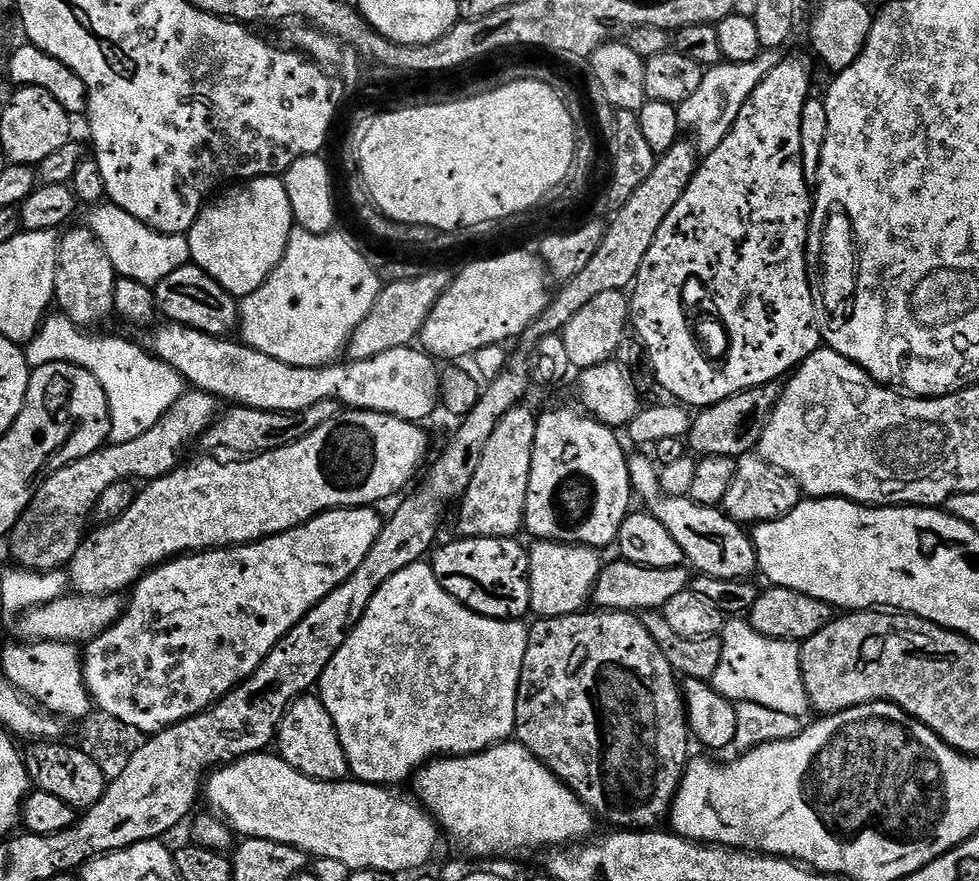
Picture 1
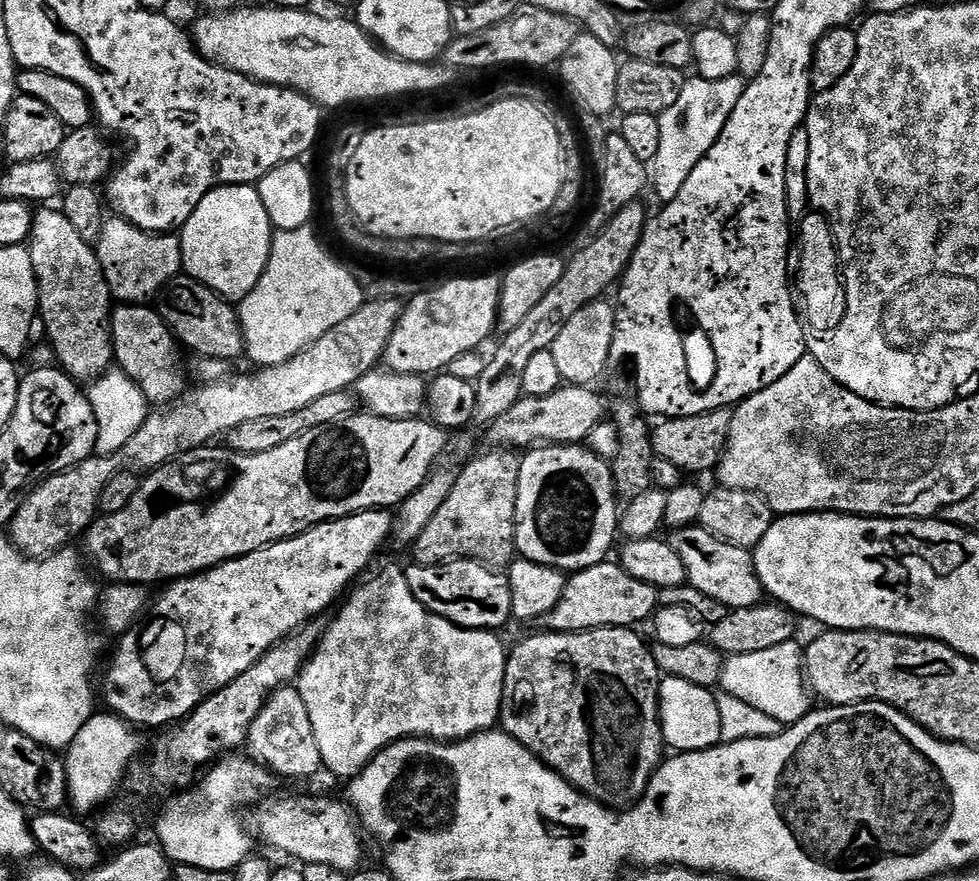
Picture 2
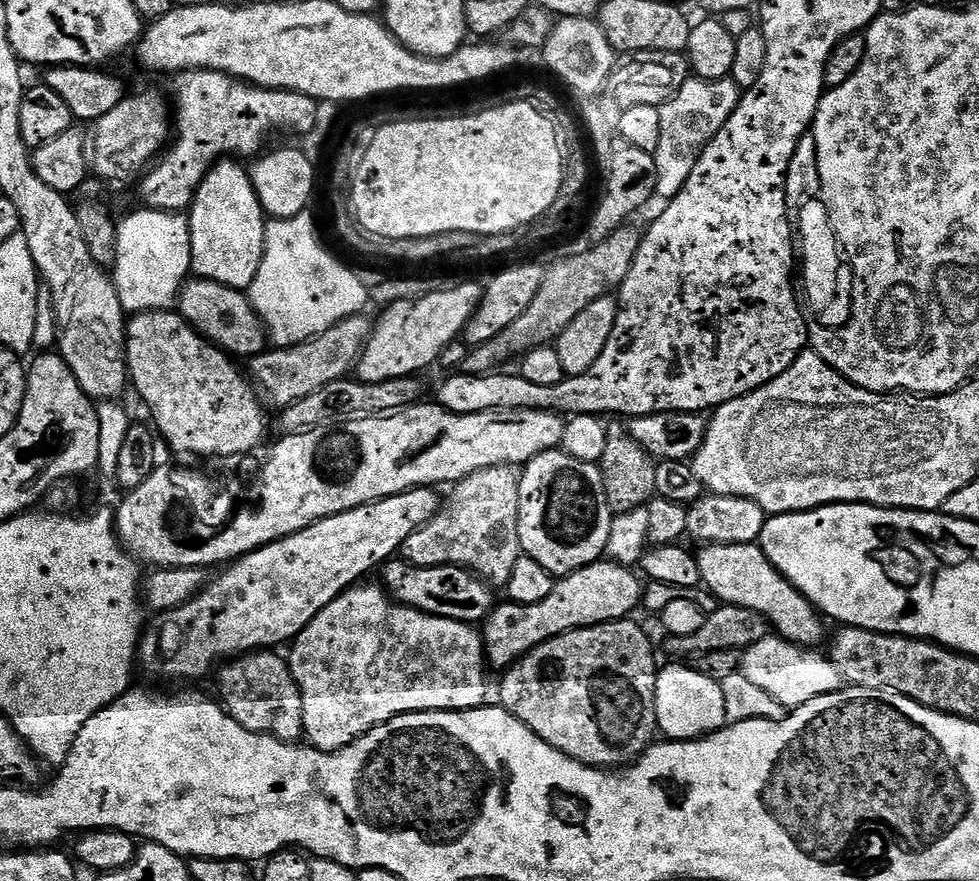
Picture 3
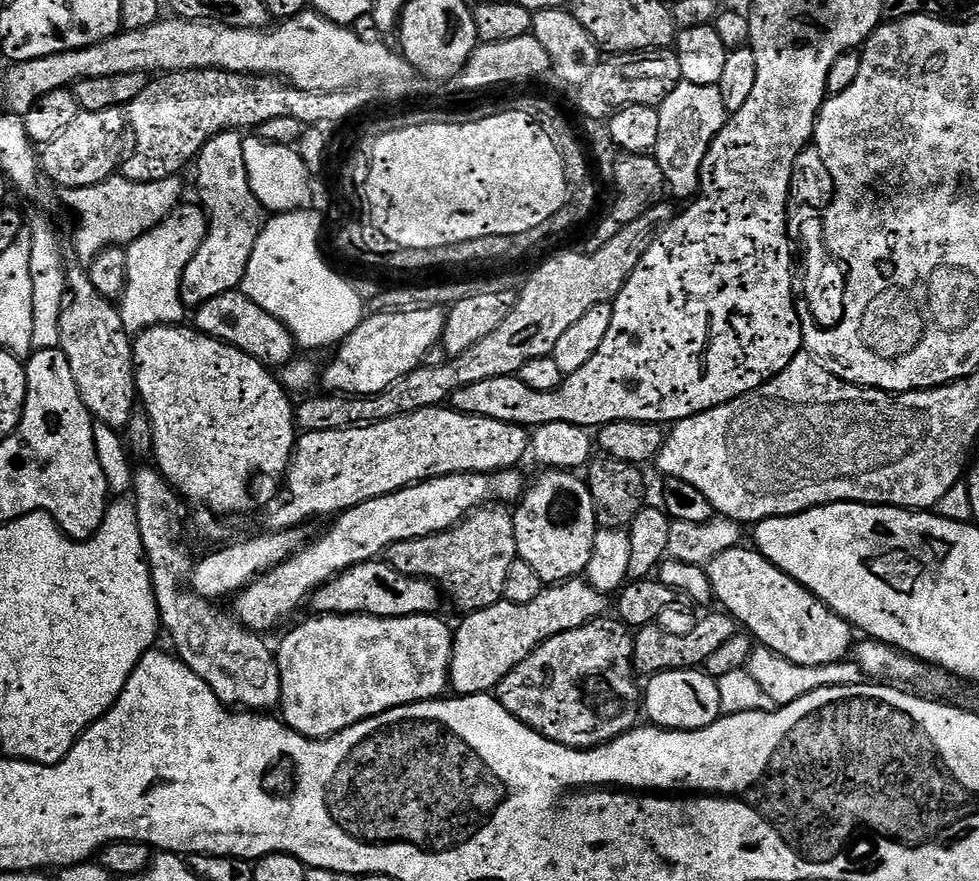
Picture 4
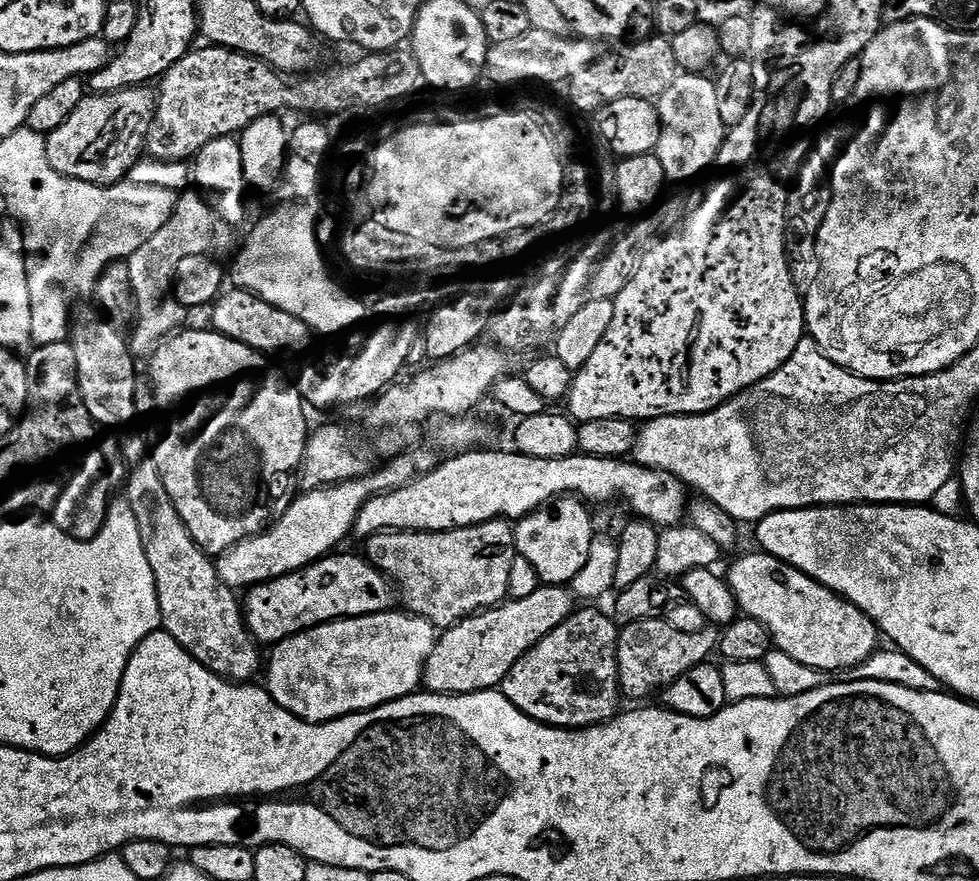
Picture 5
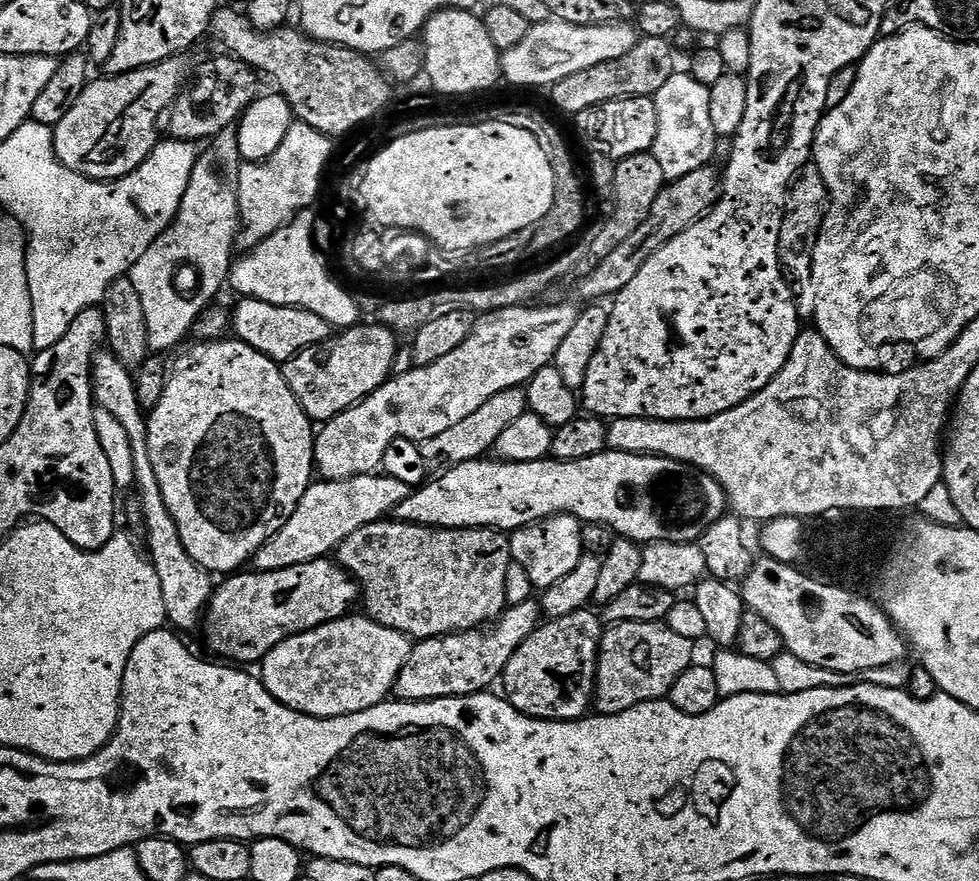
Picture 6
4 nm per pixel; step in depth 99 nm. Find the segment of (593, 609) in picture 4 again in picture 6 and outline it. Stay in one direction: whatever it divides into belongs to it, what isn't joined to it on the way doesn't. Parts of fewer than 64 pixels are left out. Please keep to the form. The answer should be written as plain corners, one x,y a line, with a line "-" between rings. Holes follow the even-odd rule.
531,599
522,602
522,606
508,608
499,620
483,631
469,630
419,641
398,674
395,699
400,702
441,700
451,696
472,696
475,692
491,689
491,684
503,677
504,668
510,658
514,658
518,646
536,632
541,620
541,605

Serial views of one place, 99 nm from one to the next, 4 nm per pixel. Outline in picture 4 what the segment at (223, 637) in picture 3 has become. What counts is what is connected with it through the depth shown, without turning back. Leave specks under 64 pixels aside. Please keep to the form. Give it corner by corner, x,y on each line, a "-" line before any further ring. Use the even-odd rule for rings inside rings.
519,471
502,472
463,472
449,476
434,476
431,480
421,480
418,484
409,484
385,496
362,502
335,517
332,529
316,541
305,543
286,562
265,572
252,581
235,597
234,615
245,628
254,632
268,634
275,624
288,620
300,607
309,603
316,589
328,580
355,564
375,560
394,542
413,540
423,536
433,536
454,527
473,510
489,502
519,501
526,491
526,483

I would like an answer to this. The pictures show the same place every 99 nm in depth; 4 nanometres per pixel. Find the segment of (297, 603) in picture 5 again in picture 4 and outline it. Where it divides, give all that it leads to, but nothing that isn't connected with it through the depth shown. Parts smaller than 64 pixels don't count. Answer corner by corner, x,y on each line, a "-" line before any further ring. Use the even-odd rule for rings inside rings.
383,559
367,560
340,572
316,589
310,597
310,608
321,616
385,616
406,618
407,616
431,616
439,613
442,593
431,580
420,576
402,574

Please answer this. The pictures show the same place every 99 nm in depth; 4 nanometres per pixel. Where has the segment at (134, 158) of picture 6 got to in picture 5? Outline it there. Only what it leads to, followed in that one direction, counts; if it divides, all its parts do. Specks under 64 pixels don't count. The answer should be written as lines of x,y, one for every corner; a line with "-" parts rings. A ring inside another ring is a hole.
141,86
127,88
121,92
105,92
103,94
88,94
78,102
74,114
58,126
58,130
47,133
44,149
52,169
71,180
85,180
88,184
114,184
124,179
129,170
141,159
146,148
148,126
150,123
150,92

